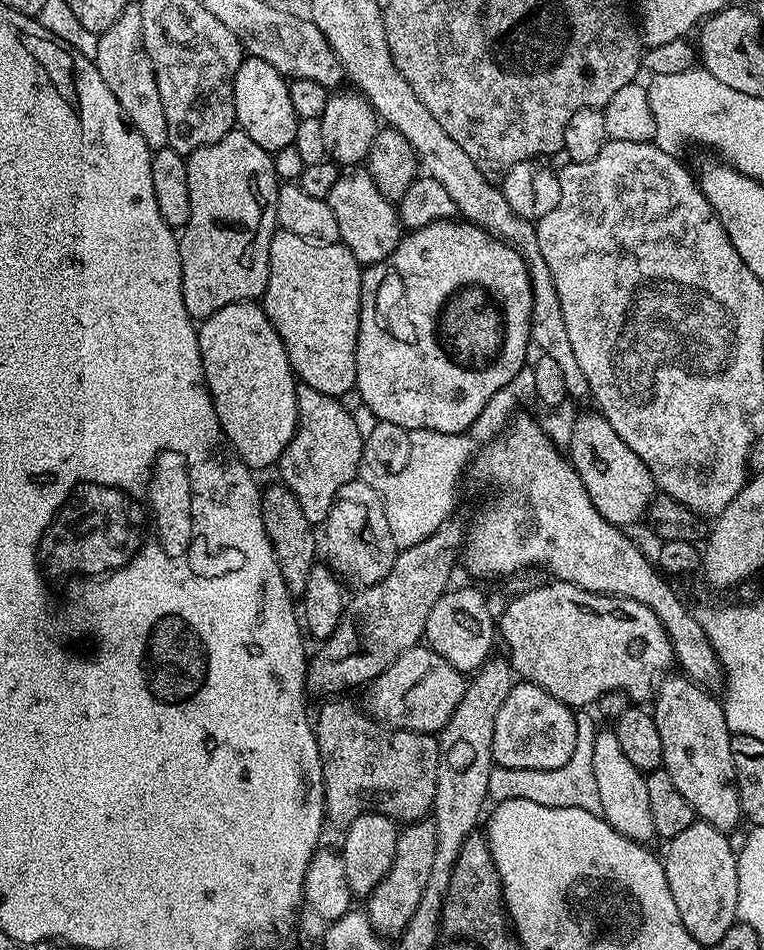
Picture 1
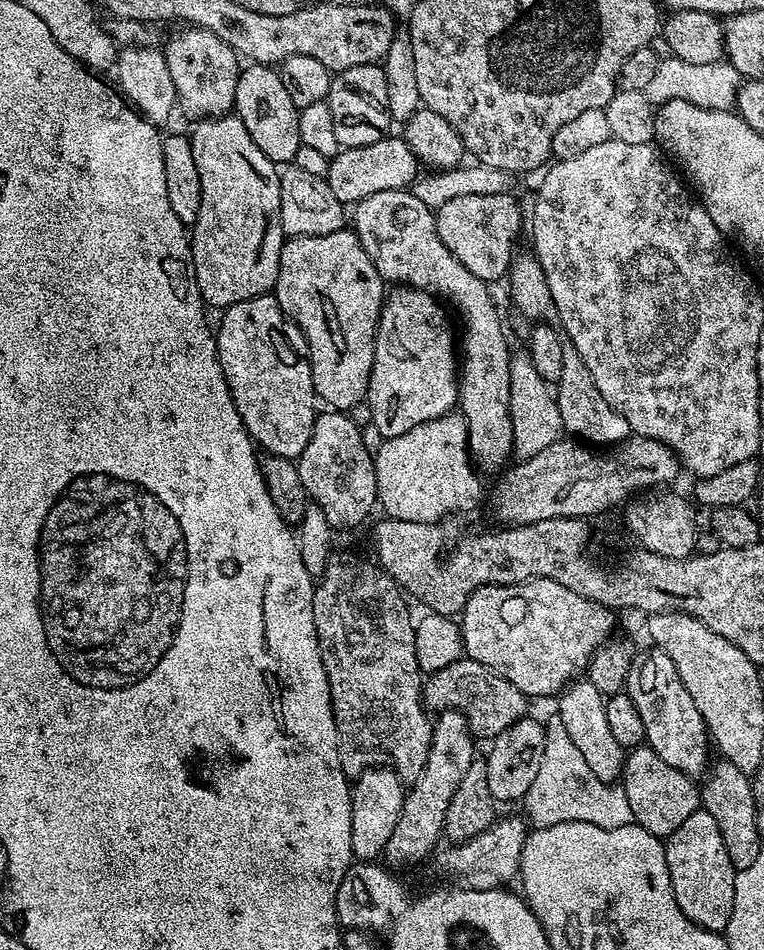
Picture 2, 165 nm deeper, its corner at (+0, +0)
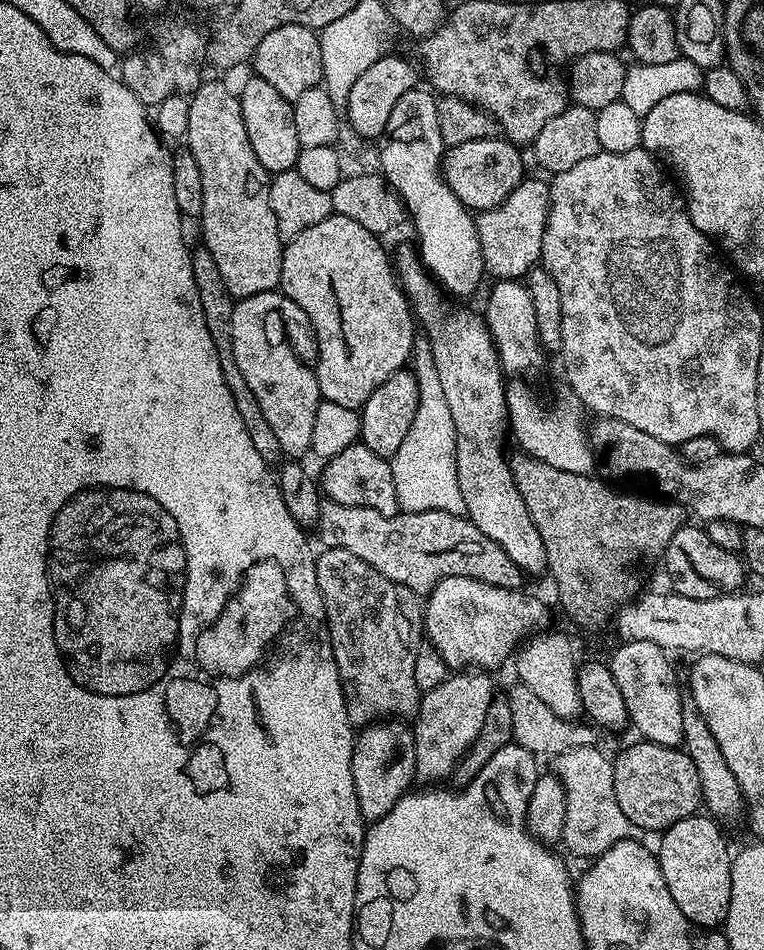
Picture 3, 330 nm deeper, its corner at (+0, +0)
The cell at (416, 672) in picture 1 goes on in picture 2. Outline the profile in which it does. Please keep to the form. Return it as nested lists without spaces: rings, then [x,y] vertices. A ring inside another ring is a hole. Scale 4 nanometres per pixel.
[[[467,658],[450,662],[450,666],[431,673],[423,681],[422,699],[428,710],[436,708],[435,710],[461,712],[473,737],[480,739],[481,736],[485,742],[495,740],[498,734],[502,734],[502,730],[525,719],[527,712],[524,711],[530,704],[529,697],[524,696],[518,686],[506,682],[506,678],[494,674],[494,670]]]

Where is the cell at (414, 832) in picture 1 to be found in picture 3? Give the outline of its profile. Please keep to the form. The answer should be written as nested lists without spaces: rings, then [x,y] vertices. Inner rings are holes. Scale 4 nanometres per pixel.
[[[460,670],[421,695],[420,707],[414,716],[416,724],[411,725],[417,781],[447,781],[474,738],[482,734],[486,710],[490,710],[494,699],[492,680],[488,676],[491,675],[484,670]]]

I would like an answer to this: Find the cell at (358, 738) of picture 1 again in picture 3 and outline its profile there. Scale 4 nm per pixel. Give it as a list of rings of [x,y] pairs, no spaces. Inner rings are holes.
[[[324,548],[321,553],[316,556],[316,581],[322,594],[324,619],[328,621],[328,641],[332,644],[334,662],[338,666],[350,722],[353,726],[367,726],[389,718],[411,717],[419,709],[422,695],[422,689],[414,678],[424,632],[421,597],[406,586],[386,578],[386,574],[378,574],[374,566],[362,562],[362,558],[350,554],[350,550]]]

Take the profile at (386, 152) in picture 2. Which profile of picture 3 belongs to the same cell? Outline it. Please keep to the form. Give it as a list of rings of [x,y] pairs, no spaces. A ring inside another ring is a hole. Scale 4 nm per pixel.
[[[478,138],[478,142],[453,144],[443,158],[443,175],[464,207],[479,214],[497,208],[526,178],[521,149],[507,138]]]

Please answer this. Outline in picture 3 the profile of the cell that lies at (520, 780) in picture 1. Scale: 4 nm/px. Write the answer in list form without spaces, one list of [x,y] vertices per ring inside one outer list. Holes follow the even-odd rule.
[[[593,746],[566,750],[566,754],[551,761],[551,771],[562,782],[566,794],[563,847],[568,847],[576,856],[588,856],[587,858],[600,856],[610,850],[610,846],[633,839],[638,832],[634,822],[622,814],[618,798],[614,798],[612,760],[604,757],[598,749],[599,747]]]

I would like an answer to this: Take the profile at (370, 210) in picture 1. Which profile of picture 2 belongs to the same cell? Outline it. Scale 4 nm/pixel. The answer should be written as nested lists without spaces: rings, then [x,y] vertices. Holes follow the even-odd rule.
[[[399,188],[370,194],[370,198],[355,205],[353,212],[356,213],[353,216],[351,213],[351,227],[358,242],[362,242],[362,250],[366,250],[370,262],[374,262],[385,282],[423,288],[456,307],[464,323],[462,355],[458,360],[458,411],[466,420],[468,455],[477,469],[503,469],[513,455],[508,414],[511,355],[504,328],[500,325],[500,312],[488,293],[489,285],[474,278],[474,274],[470,274],[470,270],[466,270],[466,266],[446,250],[438,238],[435,211],[428,208],[426,202],[418,202],[411,190]]]

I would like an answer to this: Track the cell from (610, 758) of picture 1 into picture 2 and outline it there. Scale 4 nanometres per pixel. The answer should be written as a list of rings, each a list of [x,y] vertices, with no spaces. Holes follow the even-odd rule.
[[[587,678],[577,679],[559,693],[558,722],[566,726],[566,734],[570,734],[574,747],[582,753],[582,758],[586,758],[586,766],[590,766],[592,773],[602,782],[615,785],[621,779],[624,770],[626,749],[618,746],[617,740],[610,731],[610,725],[606,723],[605,699],[606,697],[595,686],[590,686]]]

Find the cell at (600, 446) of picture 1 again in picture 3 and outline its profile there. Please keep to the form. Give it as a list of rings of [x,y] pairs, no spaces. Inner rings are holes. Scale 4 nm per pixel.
[[[685,526],[679,528],[674,534],[674,538],[670,538],[670,542],[664,547],[662,553],[664,559],[664,568],[668,571],[668,576],[672,579],[670,584],[671,591],[685,596],[686,598],[718,598],[719,596],[731,596],[739,593],[745,587],[744,576],[746,577],[746,564],[737,553],[722,550],[722,546],[718,546],[711,540],[707,531],[703,527],[691,528]]]

